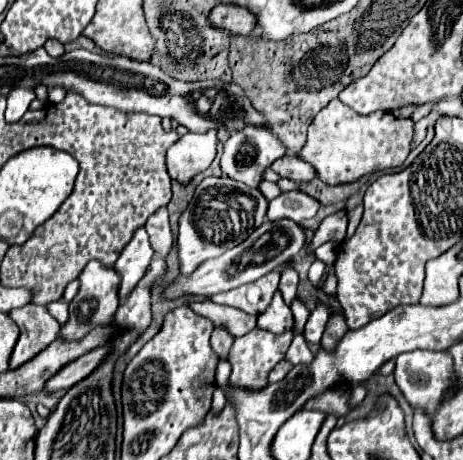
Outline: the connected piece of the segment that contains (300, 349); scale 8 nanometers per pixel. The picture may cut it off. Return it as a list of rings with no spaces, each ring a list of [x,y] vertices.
[[[295,328],[292,329],[292,332],[295,336],[293,336],[293,342],[291,342],[289,350],[287,350],[285,360],[291,362],[291,364],[309,364],[313,360],[313,352],[309,350],[305,338],[297,333]]]

